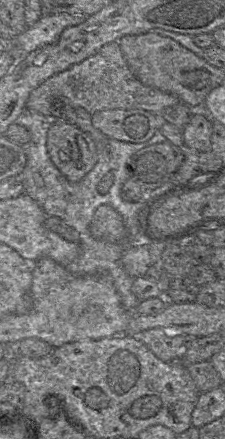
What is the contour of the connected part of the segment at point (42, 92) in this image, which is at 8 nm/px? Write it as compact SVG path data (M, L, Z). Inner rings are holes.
M111 42L95 55L54 75L34 89L27 100L26 109L55 120L60 104L81 107L91 115L109 109L145 110L158 114L179 102L176 96L141 83L130 70L118 42Z

